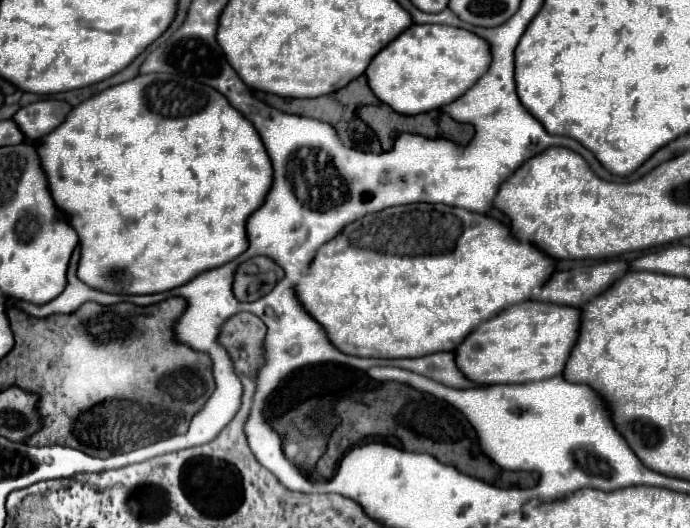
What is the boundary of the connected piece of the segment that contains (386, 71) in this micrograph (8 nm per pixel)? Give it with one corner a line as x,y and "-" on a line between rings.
412,24
380,50
368,70
368,84
380,102
400,114
422,114
442,108
468,92
490,68
490,44
468,30
440,24

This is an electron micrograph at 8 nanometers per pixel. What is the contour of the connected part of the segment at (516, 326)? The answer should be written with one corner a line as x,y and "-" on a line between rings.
526,300
476,328
458,348
456,364
478,384
516,384
560,376
578,342
582,312
574,306

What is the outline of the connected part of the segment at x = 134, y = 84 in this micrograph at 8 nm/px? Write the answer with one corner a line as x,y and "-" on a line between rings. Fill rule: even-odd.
140,74
124,84
112,86
96,94
94,98
78,104
64,124
60,124
54,132
50,132
38,142
38,154
42,158
44,170
48,172
48,184
56,206
66,214
66,218
80,236
82,258
78,266
78,278
96,290
116,294
166,292
190,282
204,270
224,266
226,262
238,258
248,248
246,220
252,212
256,212
262,206
266,192
270,192
274,174
270,158
266,156
266,148
250,120
246,120
238,110
234,110
218,90
204,84
186,86
186,82
176,74

